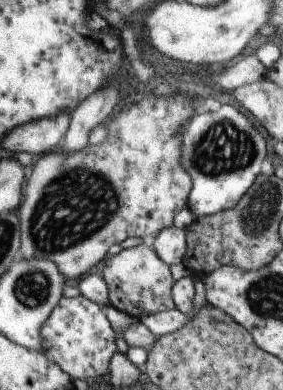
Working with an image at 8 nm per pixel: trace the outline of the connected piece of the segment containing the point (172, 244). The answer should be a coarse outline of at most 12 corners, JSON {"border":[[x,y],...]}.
{"border":[[171,226],[155,236],[153,248],[167,266],[182,263],[184,229]]}

